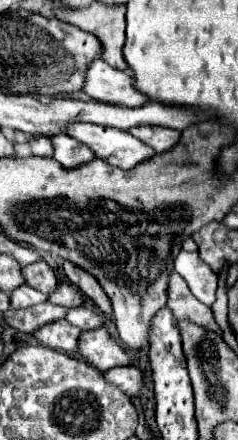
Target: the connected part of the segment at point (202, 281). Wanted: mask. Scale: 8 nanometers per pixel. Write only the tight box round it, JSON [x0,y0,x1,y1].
[174,250,216,306]

